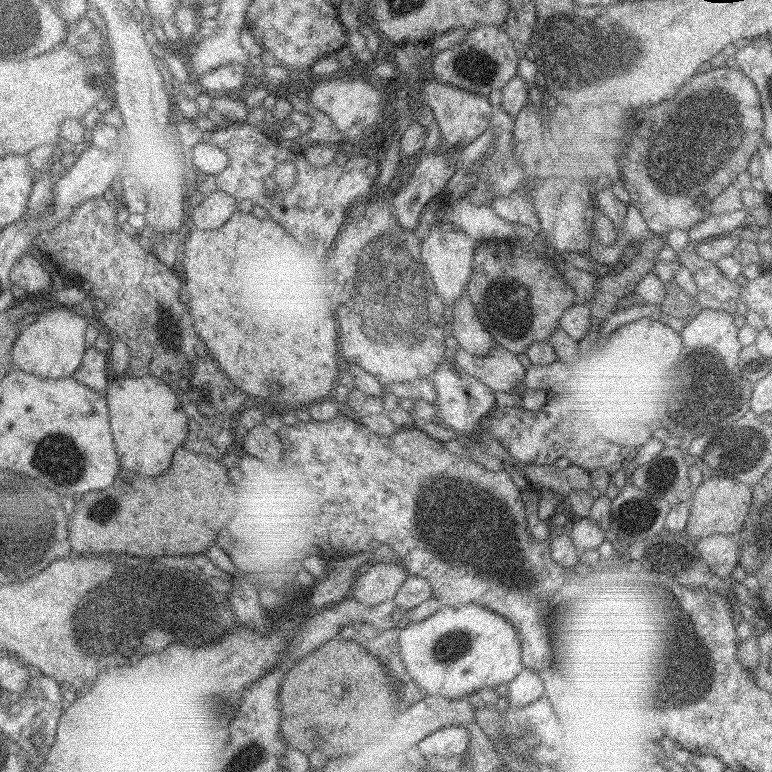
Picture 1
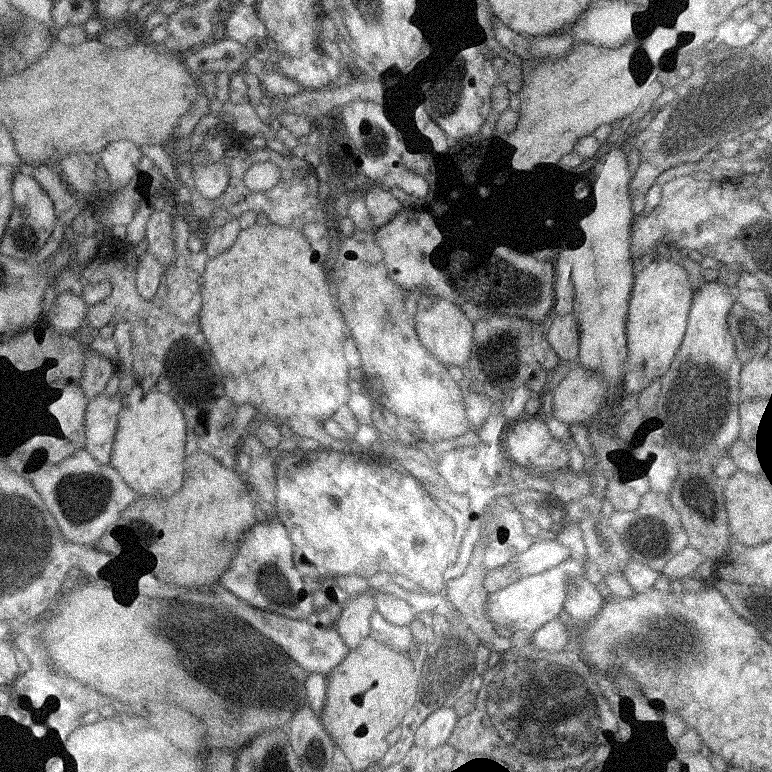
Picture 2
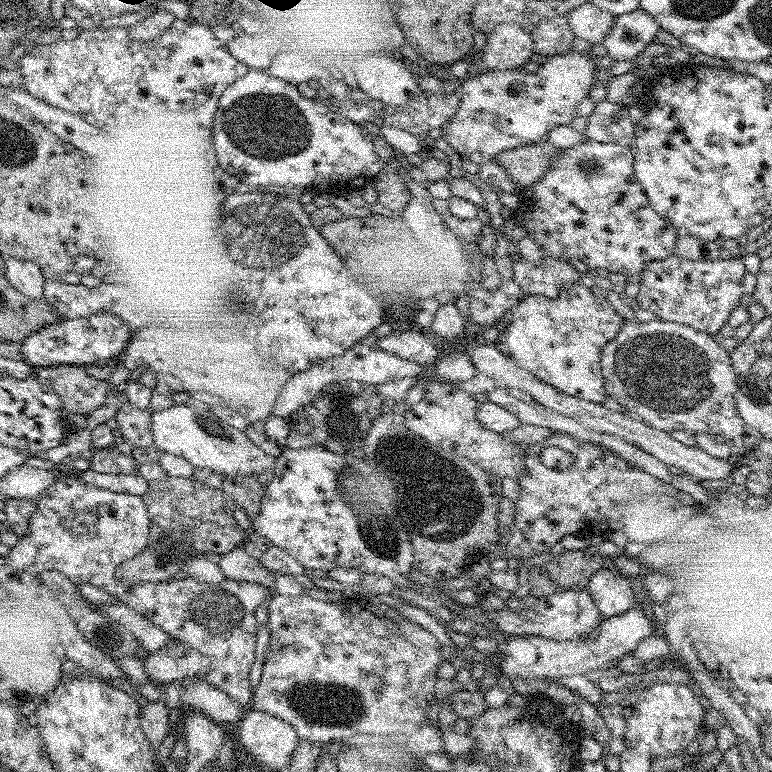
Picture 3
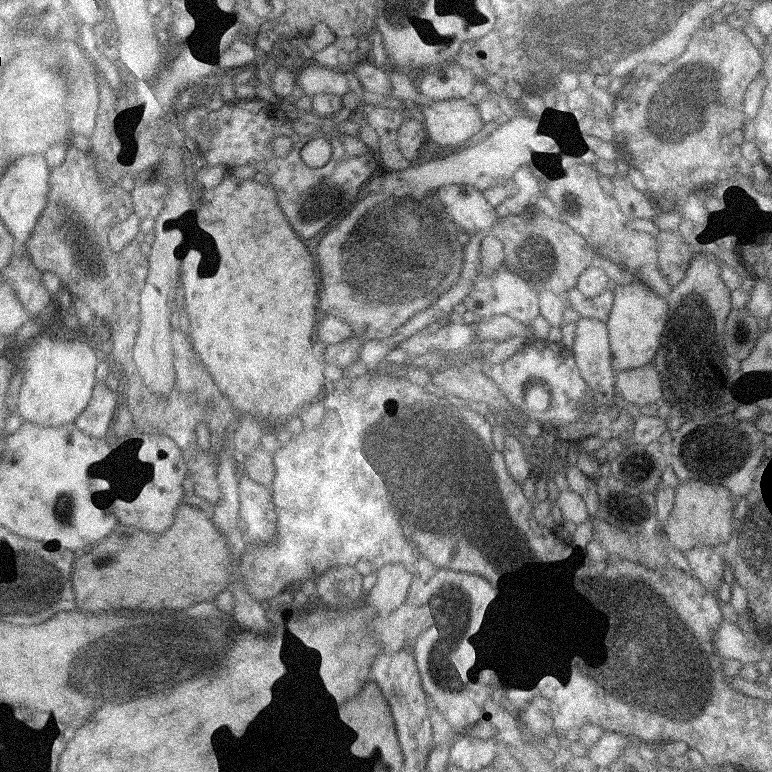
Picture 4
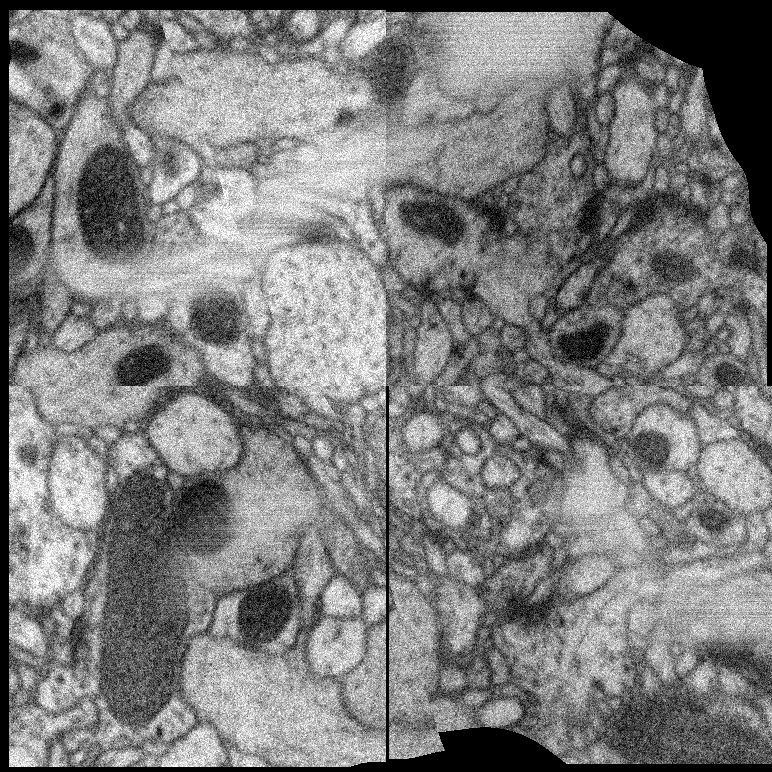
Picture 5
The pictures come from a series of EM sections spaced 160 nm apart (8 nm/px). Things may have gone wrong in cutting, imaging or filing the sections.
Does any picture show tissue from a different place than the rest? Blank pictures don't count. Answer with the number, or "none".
3

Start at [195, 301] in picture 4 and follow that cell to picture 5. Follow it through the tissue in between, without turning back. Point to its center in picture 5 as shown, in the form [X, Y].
[331, 334]

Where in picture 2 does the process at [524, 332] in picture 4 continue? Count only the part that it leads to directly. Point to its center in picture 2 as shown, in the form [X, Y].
[562, 333]

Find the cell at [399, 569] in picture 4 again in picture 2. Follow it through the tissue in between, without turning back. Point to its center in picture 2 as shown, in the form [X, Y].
[355, 621]

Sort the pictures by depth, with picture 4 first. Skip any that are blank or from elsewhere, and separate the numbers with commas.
4, 1, 2, 5

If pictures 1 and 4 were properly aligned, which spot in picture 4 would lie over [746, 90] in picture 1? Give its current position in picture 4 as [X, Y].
[750, 47]

